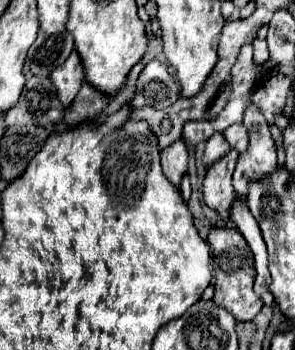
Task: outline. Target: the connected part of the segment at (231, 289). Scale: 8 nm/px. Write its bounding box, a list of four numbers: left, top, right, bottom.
[207,227,263,321]

